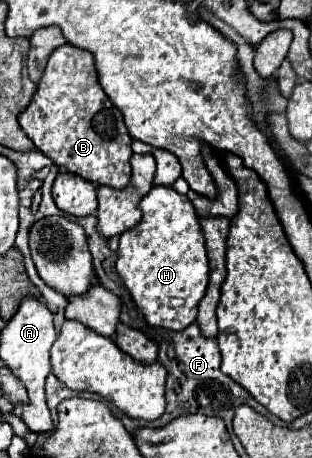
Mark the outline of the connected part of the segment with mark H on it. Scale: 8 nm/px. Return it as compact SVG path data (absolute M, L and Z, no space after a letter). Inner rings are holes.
M153 187L143 199L141 199L141 211L143 219L137 227L125 231L121 235L119 243L119 259L117 259L117 271L133 295L137 307L143 311L145 319L153 327L163 327L169 331L181 331L189 327L197 317L197 305L205 295L207 283L209 283L209 259L205 249L205 237L201 231L199 217L187 199L187 195L179 195L173 187ZM179 297L179 305L171 307L171 299Z

